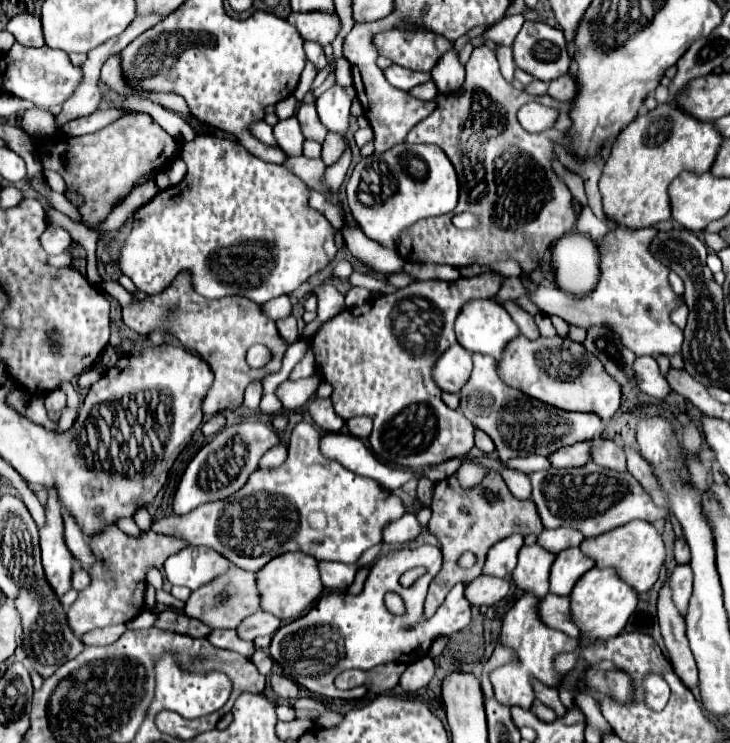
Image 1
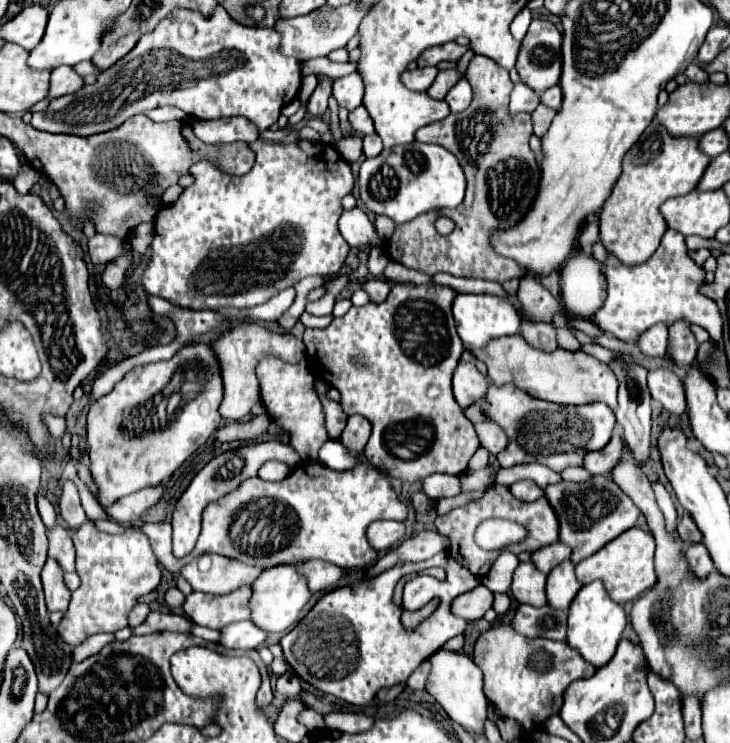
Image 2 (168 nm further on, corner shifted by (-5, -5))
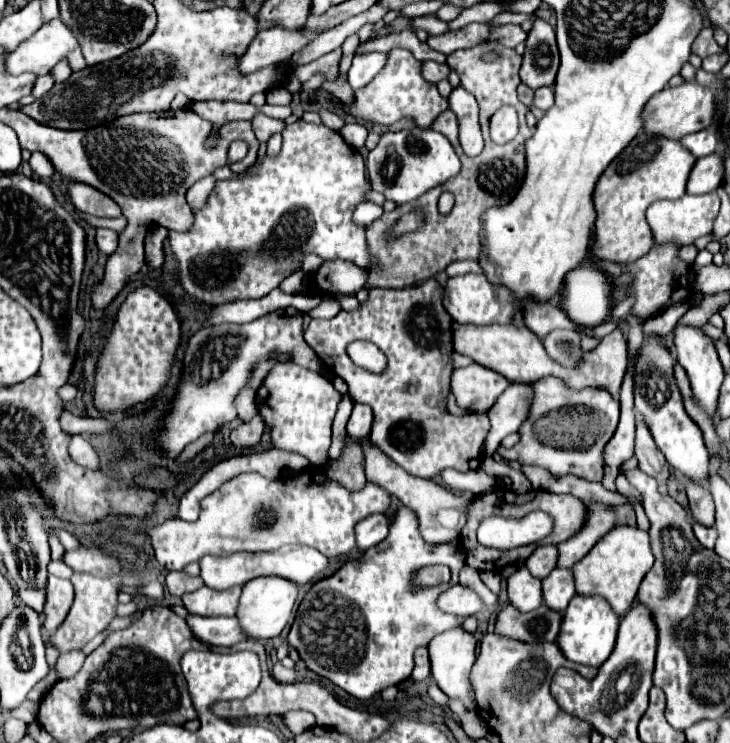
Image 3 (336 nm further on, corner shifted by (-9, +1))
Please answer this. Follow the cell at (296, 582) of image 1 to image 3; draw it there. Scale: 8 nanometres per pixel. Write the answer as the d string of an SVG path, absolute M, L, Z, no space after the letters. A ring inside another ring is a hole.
M260 576L250 580L242 588L242 596L236 612L236 618L240 620L240 628L244 628L244 632L248 632L248 638L254 640L270 640L278 636L290 620L296 596L298 596L298 586L292 584L290 580L278 576Z

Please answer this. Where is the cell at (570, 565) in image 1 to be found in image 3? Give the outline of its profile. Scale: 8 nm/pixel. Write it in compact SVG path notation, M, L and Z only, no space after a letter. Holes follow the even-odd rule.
M556 568L550 576L546 576L542 580L544 604L548 604L548 608L552 608L556 612L564 612L574 594L576 594L576 590L574 590L572 570Z

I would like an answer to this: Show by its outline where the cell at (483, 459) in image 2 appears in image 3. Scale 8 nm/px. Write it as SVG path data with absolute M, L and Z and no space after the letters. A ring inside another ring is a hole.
M510 384L506 392L496 400L496 404L488 412L492 428L484 442L486 456L494 454L504 436L518 432L522 422L528 418L532 398L534 398L532 384Z

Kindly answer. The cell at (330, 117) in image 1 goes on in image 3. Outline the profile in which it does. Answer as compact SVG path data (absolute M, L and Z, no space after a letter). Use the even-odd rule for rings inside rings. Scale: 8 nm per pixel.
M366 52L366 54L354 56L350 72L348 72L350 86L354 90L366 86L384 68L386 60L388 60L386 52Z

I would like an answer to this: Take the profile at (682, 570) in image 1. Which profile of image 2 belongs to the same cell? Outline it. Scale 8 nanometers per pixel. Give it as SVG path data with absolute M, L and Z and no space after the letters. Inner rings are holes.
M688 544L686 562L688 562L688 568L692 570L692 574L698 580L708 578L708 574L712 574L712 570L714 570L714 564L712 564L704 544Z

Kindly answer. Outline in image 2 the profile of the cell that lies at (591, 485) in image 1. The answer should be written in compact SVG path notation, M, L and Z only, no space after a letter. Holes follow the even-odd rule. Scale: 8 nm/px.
M592 476L586 482L560 480L546 486L546 498L560 524L560 540L572 548L572 562L580 562L582 558L592 556L610 540L634 528L642 516L638 506L632 504L628 494L624 494L610 476Z

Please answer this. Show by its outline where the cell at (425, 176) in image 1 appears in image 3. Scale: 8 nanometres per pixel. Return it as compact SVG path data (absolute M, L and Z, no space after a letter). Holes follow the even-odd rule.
M412 128L400 132L384 132L374 150L370 150L366 168L370 174L372 190L382 192L386 200L406 204L428 192L430 188L444 184L448 178L460 172L460 160L452 144L432 128Z

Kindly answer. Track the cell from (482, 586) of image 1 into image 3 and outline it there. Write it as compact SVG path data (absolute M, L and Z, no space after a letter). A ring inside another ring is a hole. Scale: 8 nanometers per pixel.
M456 584L452 588L448 588L446 592L442 592L436 600L436 606L442 610L442 612L448 612L448 614L454 614L454 616L460 616L460 618L466 618L466 616L474 616L476 612L482 610L482 600L468 588Z

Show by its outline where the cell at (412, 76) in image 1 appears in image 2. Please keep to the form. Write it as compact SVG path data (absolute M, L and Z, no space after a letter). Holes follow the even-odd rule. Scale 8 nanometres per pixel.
M428 66L428 68L416 68L416 70L406 70L402 72L402 84L408 88L408 90L414 90L414 92L424 92L432 86L436 74L439 69L436 66Z

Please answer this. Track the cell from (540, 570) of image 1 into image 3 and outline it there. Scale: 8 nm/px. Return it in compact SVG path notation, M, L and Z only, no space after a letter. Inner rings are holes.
M520 566L508 578L508 602L518 612L536 610L542 604L542 586L540 580L534 578L526 566Z

